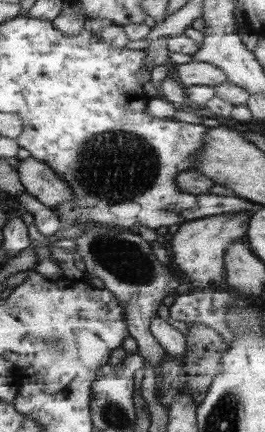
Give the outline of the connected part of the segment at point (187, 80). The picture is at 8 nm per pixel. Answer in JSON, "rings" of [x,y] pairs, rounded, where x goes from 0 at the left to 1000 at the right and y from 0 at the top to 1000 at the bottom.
{"rings":[[[672,137],[672,176],[702,201],[725,197],[819,199],[868,188],[853,164],[777,144]]]}

